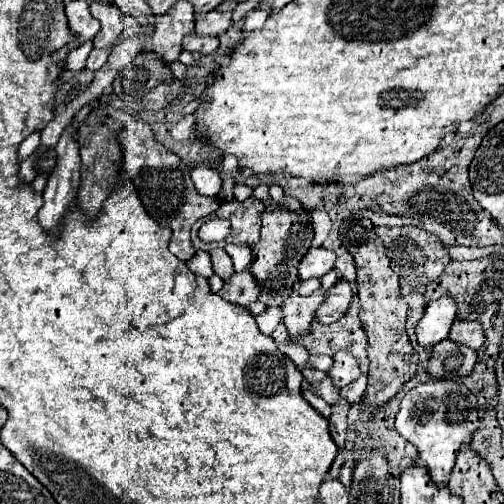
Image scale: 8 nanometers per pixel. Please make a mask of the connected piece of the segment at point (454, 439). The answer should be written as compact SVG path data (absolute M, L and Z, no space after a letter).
M430 380L426 384L418 384L402 398L400 412L396 414L396 430L402 438L416 446L420 464L428 468L432 482L444 484L452 472L452 468L446 468L446 464L454 464L456 452L470 444L478 430L476 396L456 380Z

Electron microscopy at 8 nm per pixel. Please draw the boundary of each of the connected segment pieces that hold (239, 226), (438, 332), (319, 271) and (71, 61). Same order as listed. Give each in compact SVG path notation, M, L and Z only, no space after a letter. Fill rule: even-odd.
M248 198L244 202L238 202L238 200L222 202L220 208L214 214L198 220L192 226L192 244L194 244L194 248L206 250L206 252L212 250L212 248L224 248L230 242L248 244L248 246L256 244L256 240L260 240L260 216L262 216L262 212L264 212L264 204L258 202L256 198ZM215 216L230 220L232 230L230 230L228 238L214 242L214 244L206 244L198 238L198 230L206 220Z
M448 296L438 298L426 306L422 320L416 324L418 344L424 348L436 346L440 340L448 338L450 326L456 318L456 302Z
M310 248L308 254L302 258L302 262L298 264L298 272L300 272L300 280L308 280L308 278L322 278L324 274L328 274L334 268L336 262L336 254L324 248Z
M88 41L68 54L66 58L65 69L80 72L85 70L85 62L93 49L93 42Z

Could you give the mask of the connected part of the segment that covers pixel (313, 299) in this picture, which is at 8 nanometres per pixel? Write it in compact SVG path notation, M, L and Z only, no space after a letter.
M318 290L312 296L298 296L298 294L288 296L288 300L282 304L282 312L284 312L284 324L288 330L290 342L310 332L310 324L314 322L316 310L322 302L324 302L322 290Z

